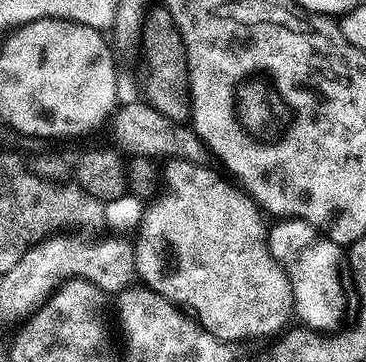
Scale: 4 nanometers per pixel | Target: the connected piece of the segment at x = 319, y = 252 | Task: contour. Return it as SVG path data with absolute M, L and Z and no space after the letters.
M287 218L275 223L278 224L275 227L273 224L268 231L270 252L292 285L296 319L302 322L299 324L303 328L312 331L337 332L346 315L346 287L341 279L342 271L344 275L343 248L302 219Z

